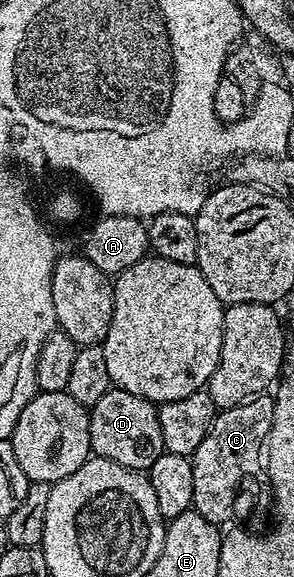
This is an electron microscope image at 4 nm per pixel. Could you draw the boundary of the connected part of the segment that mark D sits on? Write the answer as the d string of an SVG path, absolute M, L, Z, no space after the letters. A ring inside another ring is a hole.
M110 388L103 400L89 410L91 451L96 457L106 458L115 464L138 472L148 471L159 456L166 453L163 432L159 428L157 406L143 396L135 396L126 390Z

